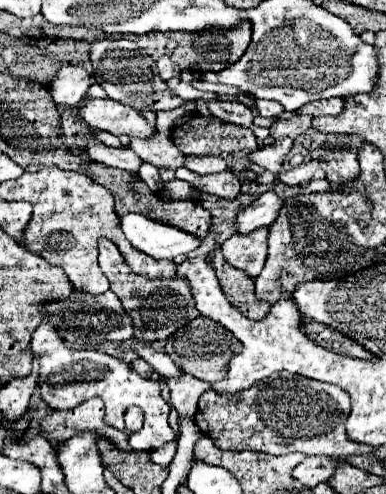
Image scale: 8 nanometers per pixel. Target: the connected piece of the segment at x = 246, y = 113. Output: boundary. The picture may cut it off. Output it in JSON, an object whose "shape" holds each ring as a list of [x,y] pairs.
{"shape":[[[206,101],[206,105],[208,105],[208,111],[210,111],[214,117],[218,117],[218,119],[222,119],[222,121],[226,121],[226,123],[250,127],[254,133],[264,133],[264,137],[268,137],[268,129],[256,127],[256,125],[252,123],[254,115],[252,115],[252,109],[250,109],[250,107],[246,107],[246,105],[238,103],[238,101],[232,101],[232,103],[228,103],[228,101],[226,101],[226,103],[224,103],[224,101]]]}

